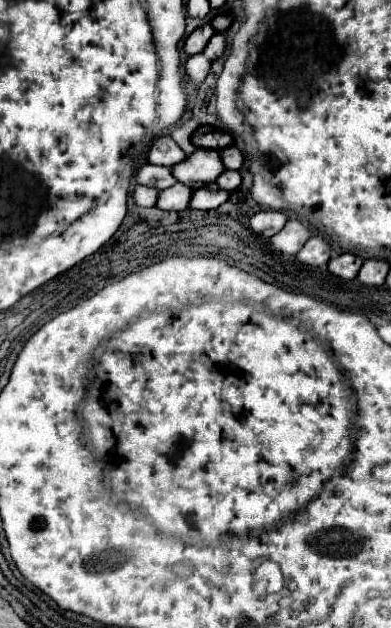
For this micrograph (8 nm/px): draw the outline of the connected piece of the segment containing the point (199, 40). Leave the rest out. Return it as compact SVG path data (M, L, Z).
M210 23L200 25L200 27L186 39L186 43L184 43L184 51L186 51L188 55L200 53L200 51L206 47L206 43L210 41L212 35L214 35L214 27L212 27Z

